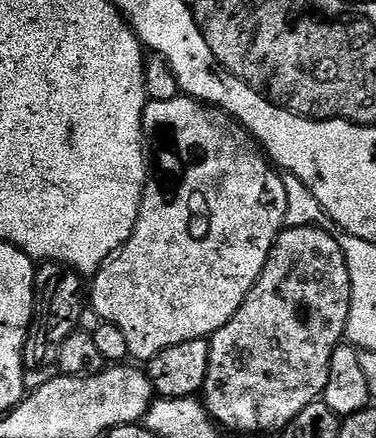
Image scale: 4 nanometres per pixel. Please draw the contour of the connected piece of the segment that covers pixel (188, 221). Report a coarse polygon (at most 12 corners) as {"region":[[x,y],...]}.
{"region":[[143,111],[91,309],[148,363],[239,311],[287,191],[236,117]]}

